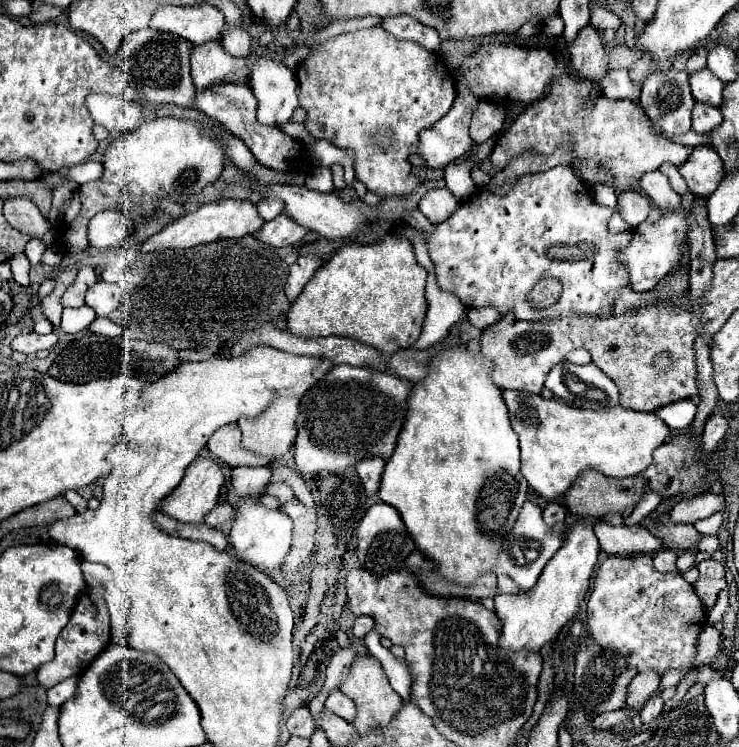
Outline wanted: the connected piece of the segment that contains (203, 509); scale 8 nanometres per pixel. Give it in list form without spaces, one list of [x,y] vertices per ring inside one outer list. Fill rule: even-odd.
[[[195,459],[187,471],[185,471],[185,477],[181,481],[179,487],[175,487],[173,493],[169,493],[161,505],[159,505],[159,511],[163,511],[165,515],[181,521],[181,523],[203,523],[205,515],[217,505],[217,499],[219,499],[219,491],[221,491],[221,485],[223,485],[223,473],[221,473],[221,465],[215,463],[213,459]]]

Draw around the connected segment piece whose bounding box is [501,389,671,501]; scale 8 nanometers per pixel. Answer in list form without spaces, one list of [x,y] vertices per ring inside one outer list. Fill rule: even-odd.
[[[501,389],[509,409],[511,427],[519,435],[521,475],[549,501],[563,497],[585,469],[595,469],[611,477],[631,477],[647,469],[653,451],[671,439],[671,429],[655,415],[625,407],[605,407],[599,411],[571,407],[561,399],[543,399],[527,391]]]

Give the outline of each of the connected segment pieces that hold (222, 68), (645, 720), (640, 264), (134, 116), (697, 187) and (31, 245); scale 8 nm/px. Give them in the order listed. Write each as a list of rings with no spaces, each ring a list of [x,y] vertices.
[[[209,41],[199,45],[191,55],[191,77],[197,91],[223,83],[225,77],[241,67],[245,67],[247,59],[235,59],[229,55],[217,41]]]
[[[659,695],[651,697],[651,699],[645,703],[645,707],[641,709],[641,713],[639,713],[641,723],[643,723],[643,725],[649,725],[661,711],[663,711],[663,699],[661,699]]]
[[[673,211],[665,213],[657,223],[641,223],[633,233],[633,241],[621,253],[621,263],[627,265],[631,287],[635,291],[653,289],[667,273],[679,269],[681,265],[681,243],[689,233],[689,211]]]
[[[89,95],[87,107],[95,123],[103,125],[111,133],[125,133],[135,129],[143,119],[143,107],[121,95]]]
[[[711,145],[693,147],[693,155],[679,167],[689,189],[697,197],[709,197],[723,181],[723,161]]]
[[[31,239],[24,250],[27,258],[30,261],[31,266],[39,265],[41,263],[42,254],[47,249],[45,245],[36,246],[36,239]]]

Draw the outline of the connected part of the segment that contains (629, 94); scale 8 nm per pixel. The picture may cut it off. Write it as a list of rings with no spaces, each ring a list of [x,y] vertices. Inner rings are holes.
[[[611,69],[601,81],[601,93],[609,99],[633,99],[639,101],[641,87],[633,83],[627,75],[627,69]]]

